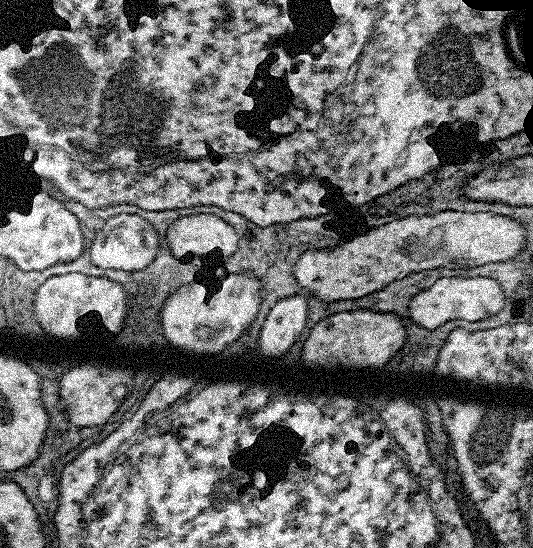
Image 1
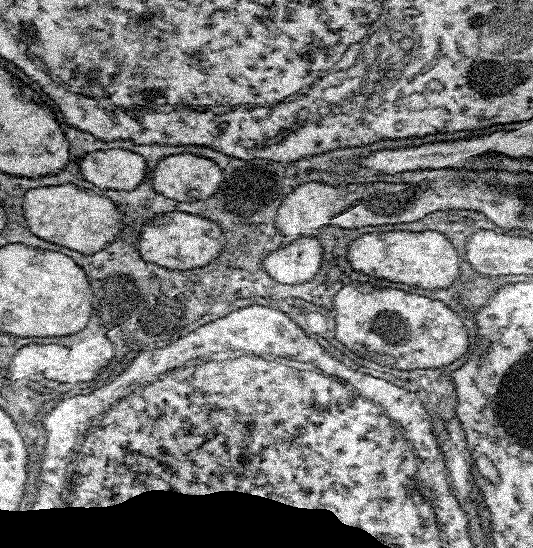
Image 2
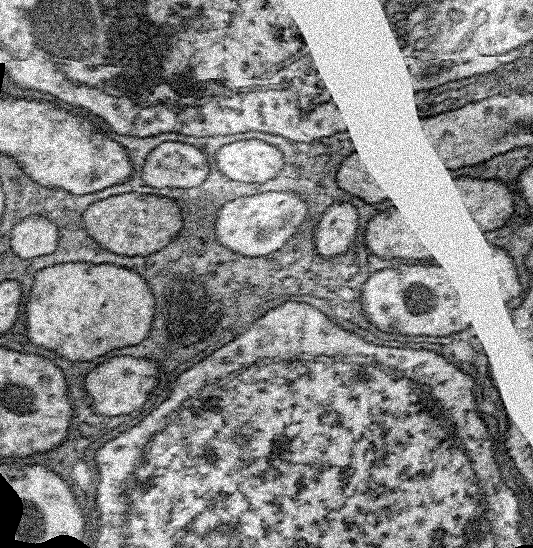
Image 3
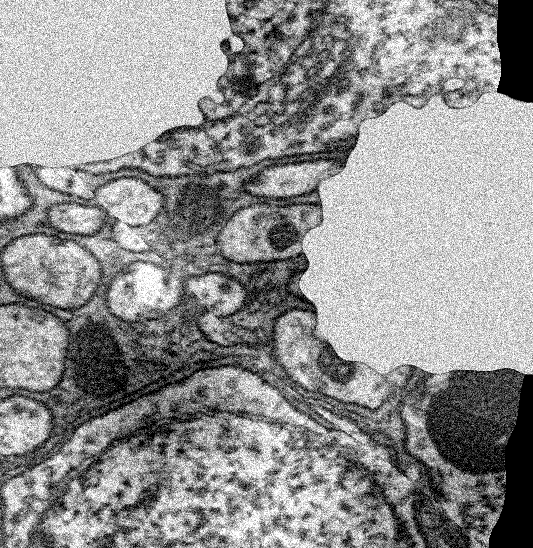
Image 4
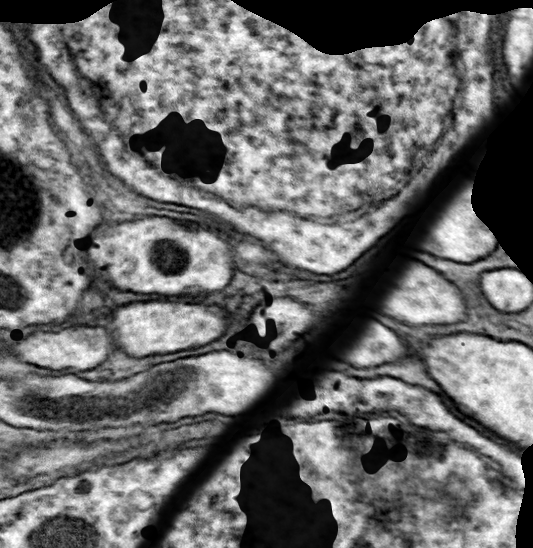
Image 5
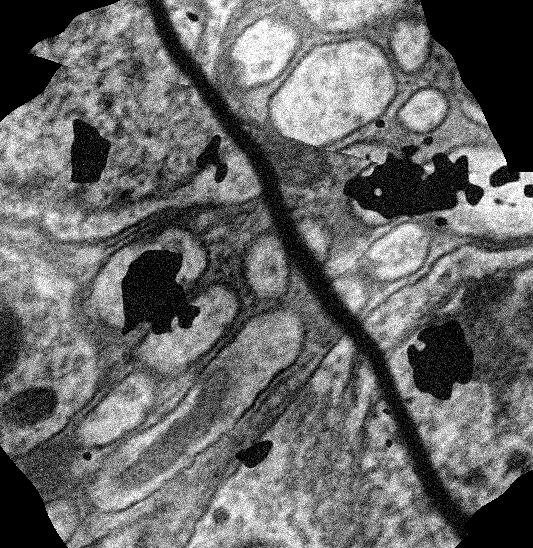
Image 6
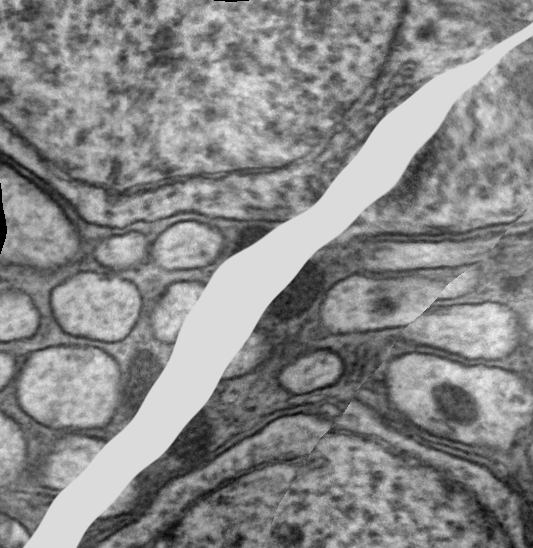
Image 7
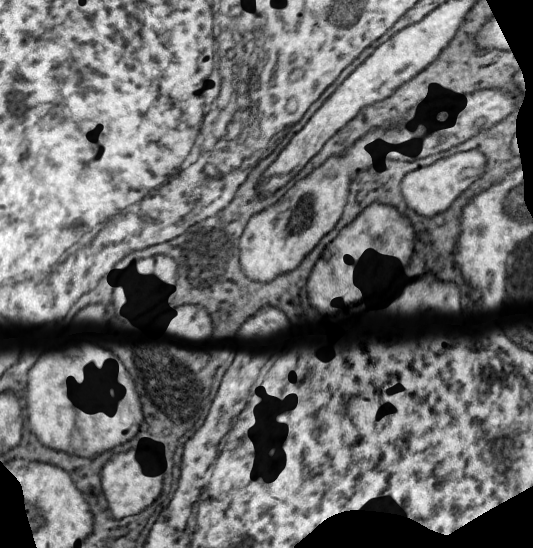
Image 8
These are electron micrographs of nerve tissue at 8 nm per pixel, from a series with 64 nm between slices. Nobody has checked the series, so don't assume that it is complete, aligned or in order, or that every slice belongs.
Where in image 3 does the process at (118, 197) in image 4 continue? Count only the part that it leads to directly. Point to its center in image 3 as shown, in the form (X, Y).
(249, 162)

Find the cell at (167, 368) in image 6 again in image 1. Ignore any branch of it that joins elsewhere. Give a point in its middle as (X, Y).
(345, 342)

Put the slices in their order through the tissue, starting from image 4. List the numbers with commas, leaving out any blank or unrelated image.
4, 7, 8, 2, 5, 6, 3, 1

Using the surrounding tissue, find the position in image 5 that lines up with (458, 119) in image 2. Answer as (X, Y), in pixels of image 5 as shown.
(91, 487)

